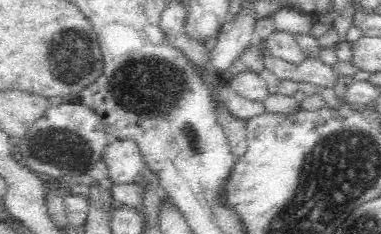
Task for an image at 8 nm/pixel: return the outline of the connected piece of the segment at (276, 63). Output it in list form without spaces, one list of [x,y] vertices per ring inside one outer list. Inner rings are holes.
[[[269,52],[265,53],[265,67],[276,74],[279,79],[293,79],[297,82],[310,82],[317,85],[332,85],[337,79],[345,83],[351,77],[339,76],[333,72],[319,57],[306,57],[300,63],[290,63],[282,58],[276,58]]]

